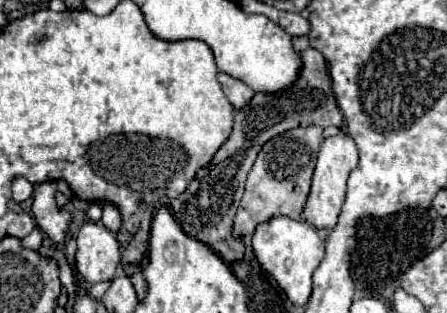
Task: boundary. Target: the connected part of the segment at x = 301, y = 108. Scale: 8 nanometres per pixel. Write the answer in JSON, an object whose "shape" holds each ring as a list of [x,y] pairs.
{"shape":[[[306,48],[304,52],[300,52],[300,60],[302,60],[302,68],[298,72],[296,82],[290,88],[274,92],[274,94],[256,92],[254,98],[244,108],[234,110],[234,128],[232,128],[230,138],[220,146],[220,150],[210,160],[210,164],[206,164],[202,170],[198,170],[196,178],[188,184],[188,188],[182,196],[178,196],[174,200],[160,198],[146,210],[138,232],[130,240],[128,248],[122,252],[122,264],[140,264],[140,260],[148,252],[152,214],[154,214],[154,208],[160,204],[168,206],[174,212],[174,218],[178,220],[178,224],[182,226],[182,230],[188,236],[210,246],[224,262],[232,264],[236,260],[242,260],[244,242],[240,238],[234,238],[232,224],[234,224],[234,214],[236,214],[242,194],[244,194],[248,172],[252,170],[262,146],[270,138],[274,138],[286,130],[292,130],[292,128],[312,126],[312,124],[316,124],[320,128],[342,126],[342,112],[336,106],[336,98],[330,88],[328,68],[326,68],[322,54],[314,48]]]}

